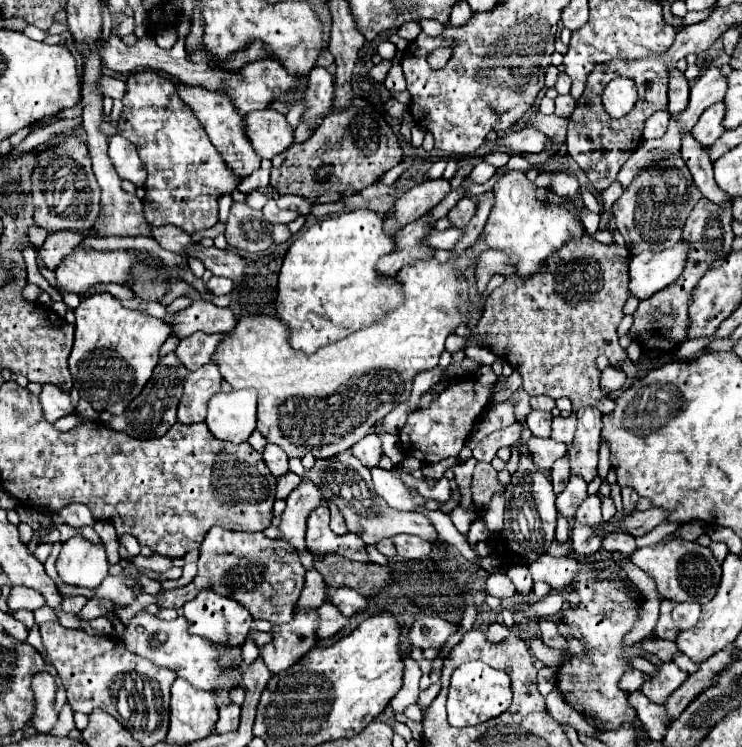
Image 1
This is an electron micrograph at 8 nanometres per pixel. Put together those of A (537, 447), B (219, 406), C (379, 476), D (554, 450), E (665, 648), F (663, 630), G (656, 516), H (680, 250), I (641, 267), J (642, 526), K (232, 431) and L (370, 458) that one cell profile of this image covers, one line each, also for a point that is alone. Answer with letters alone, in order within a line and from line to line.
A D
B K
C
E
F
G J
H I
L

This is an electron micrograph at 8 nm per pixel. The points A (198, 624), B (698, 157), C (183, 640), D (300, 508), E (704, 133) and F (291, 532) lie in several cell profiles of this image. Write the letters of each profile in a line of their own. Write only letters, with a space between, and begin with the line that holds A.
A
B
C
D F
E

